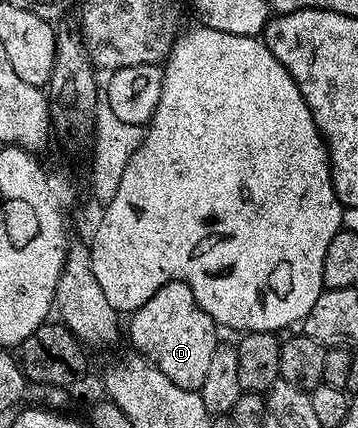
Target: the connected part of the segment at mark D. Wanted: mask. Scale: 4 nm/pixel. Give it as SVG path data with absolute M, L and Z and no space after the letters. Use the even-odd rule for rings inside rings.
M172 281L159 287L159 291L155 291L155 295L147 299L147 303L143 303L143 307L135 310L130 321L133 322L127 325L127 337L133 340L132 348L144 353L154 365L159 367L159 371L163 371L163 375L167 375L167 379L171 379L171 383L184 389L200 391L211 363L211 355L219 344L219 338L217 338L219 326L211 319L211 315L207 315L207 311L197 306L191 287L187 287L187 283L182 281Z

